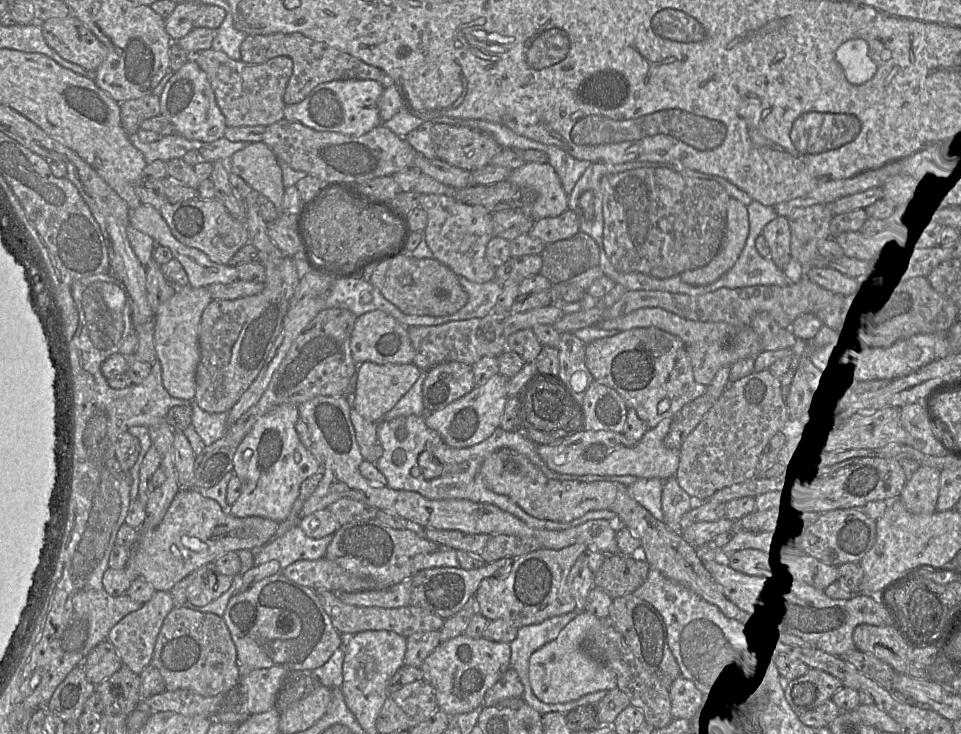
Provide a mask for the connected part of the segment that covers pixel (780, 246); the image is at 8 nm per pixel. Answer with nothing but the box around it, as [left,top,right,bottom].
[762,216,791,270]

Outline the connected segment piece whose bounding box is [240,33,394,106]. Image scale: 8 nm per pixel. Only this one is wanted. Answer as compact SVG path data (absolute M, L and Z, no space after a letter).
M274 33L267 35L248 35L241 44L241 60L250 64L262 64L277 56L289 57L293 62L292 75L286 86L283 101L286 104L301 102L316 86L321 83L345 80L375 80L387 88L393 85L393 79L380 68L369 65L362 60L318 42L301 33Z

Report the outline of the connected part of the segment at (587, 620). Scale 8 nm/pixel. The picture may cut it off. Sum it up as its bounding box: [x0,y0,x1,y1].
[529,611,617,704]

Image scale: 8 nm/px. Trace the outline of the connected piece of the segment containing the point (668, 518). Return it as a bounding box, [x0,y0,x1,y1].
[662,476,695,532]

